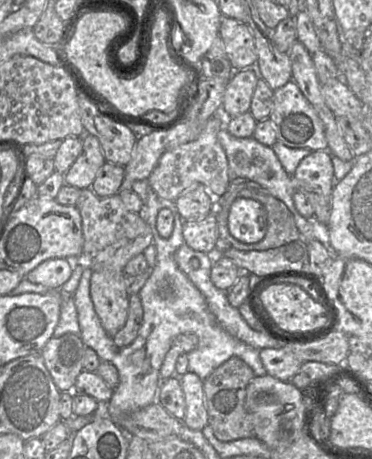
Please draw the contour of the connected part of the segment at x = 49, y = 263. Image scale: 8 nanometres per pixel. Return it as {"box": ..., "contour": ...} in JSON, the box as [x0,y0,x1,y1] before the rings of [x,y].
{"box":[25,258,74,290],"contour":[[[51,258],[32,269],[25,278],[53,290],[60,288],[71,277],[74,264],[66,258]]]}

